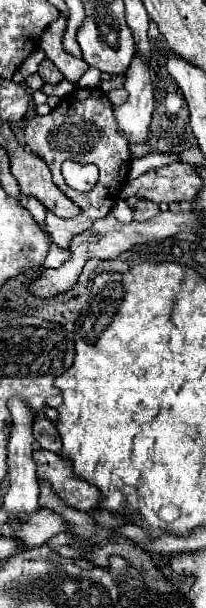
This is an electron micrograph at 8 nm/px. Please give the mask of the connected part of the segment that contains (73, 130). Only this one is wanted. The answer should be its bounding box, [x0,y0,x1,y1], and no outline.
[26,89,128,249]

